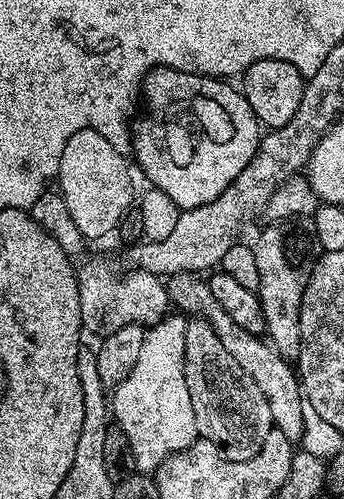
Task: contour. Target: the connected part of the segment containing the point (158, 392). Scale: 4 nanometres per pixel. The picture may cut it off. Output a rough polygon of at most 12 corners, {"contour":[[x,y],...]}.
{"contour":[[186,320],[146,333],[112,392],[141,468],[199,439],[184,382]]}

